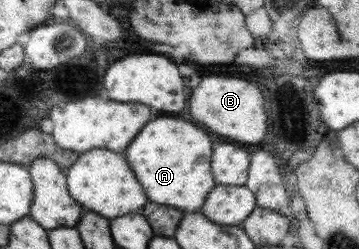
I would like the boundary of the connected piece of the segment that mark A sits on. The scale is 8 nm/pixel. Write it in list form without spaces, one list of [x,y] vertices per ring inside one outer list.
[[[161,116],[147,122],[143,134],[130,143],[131,146],[124,153],[135,179],[143,182],[149,202],[167,204],[187,212],[198,213],[197,210],[202,209],[207,192],[215,186],[209,172],[209,156],[214,150],[211,138],[203,130],[189,122]]]

